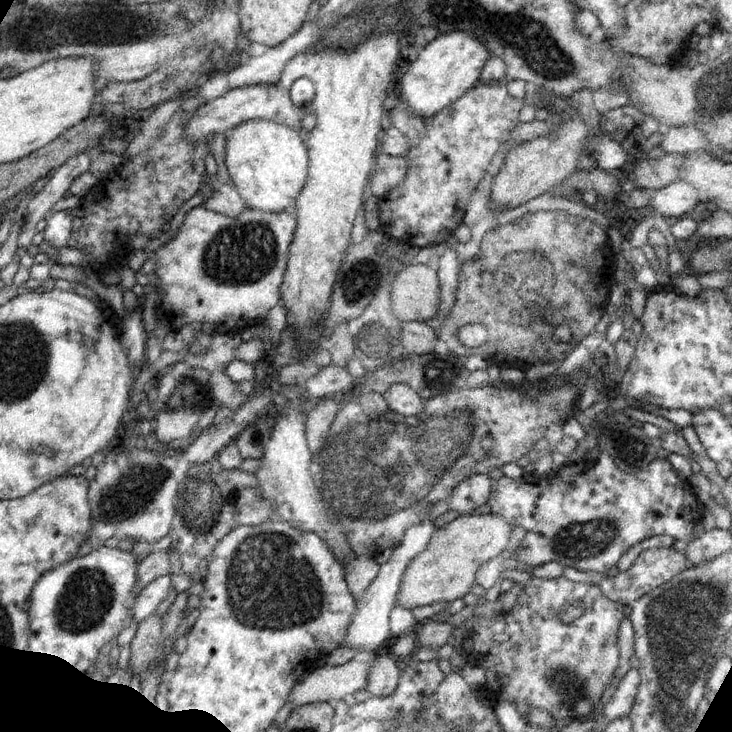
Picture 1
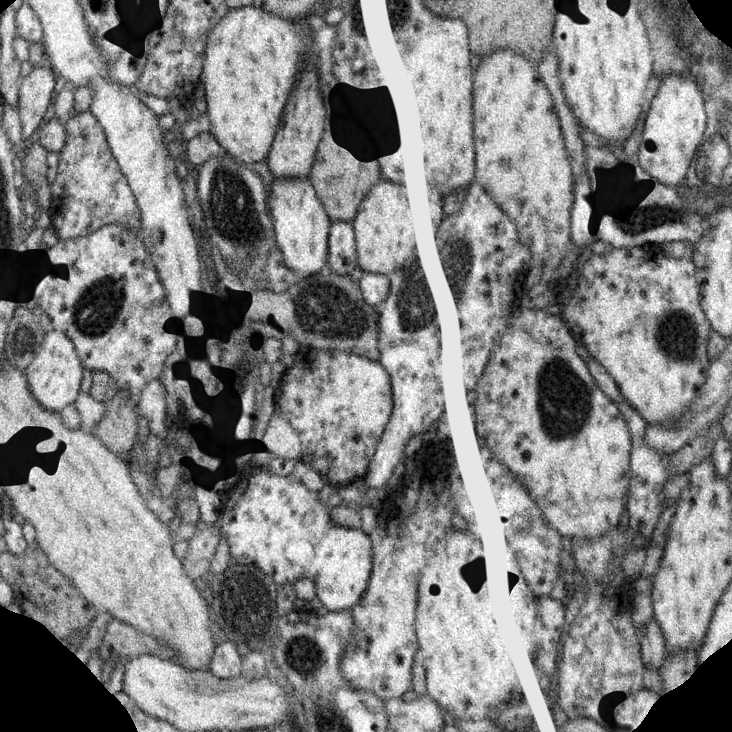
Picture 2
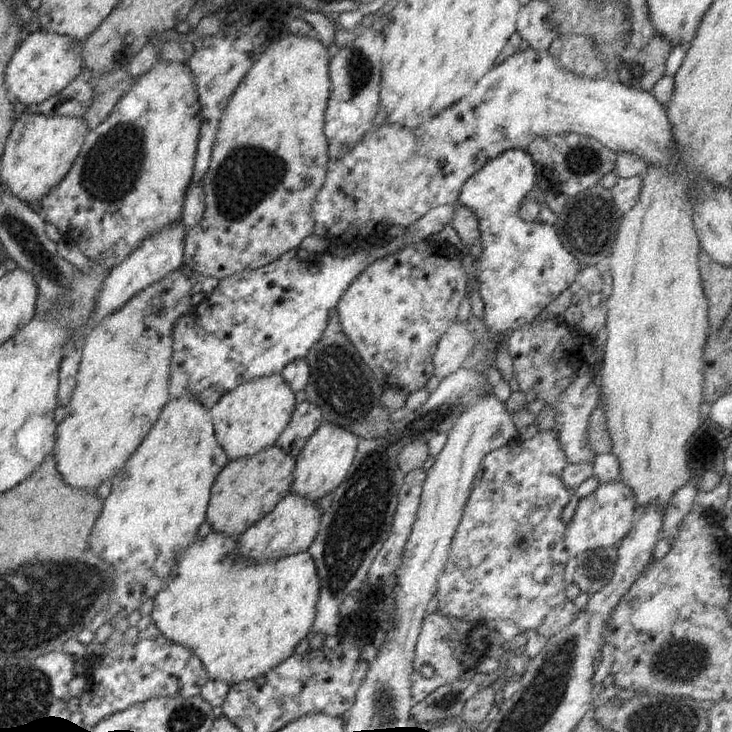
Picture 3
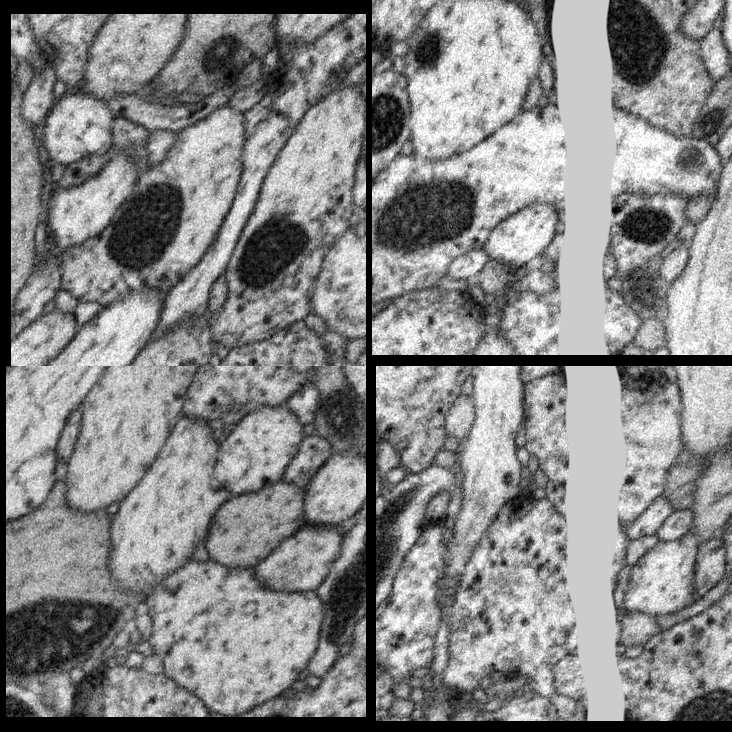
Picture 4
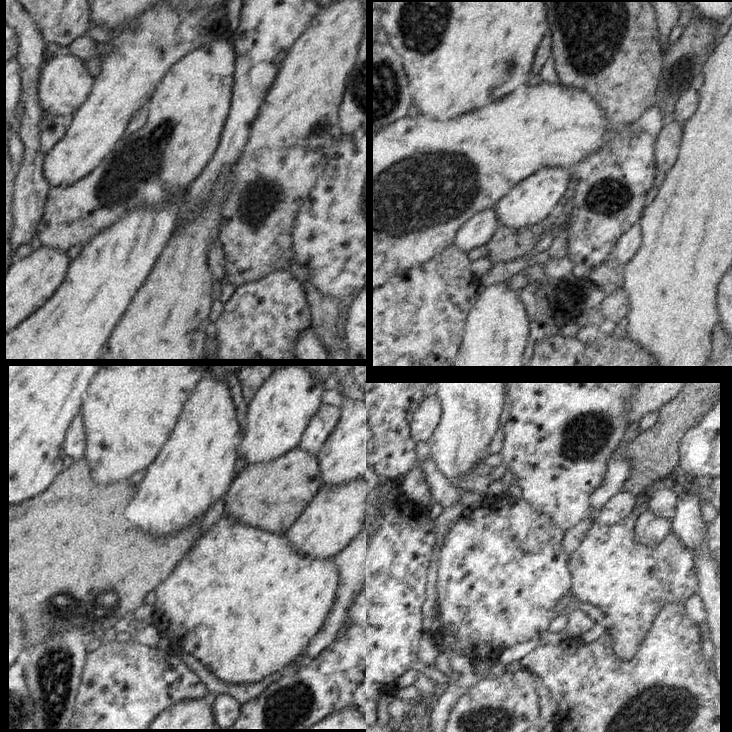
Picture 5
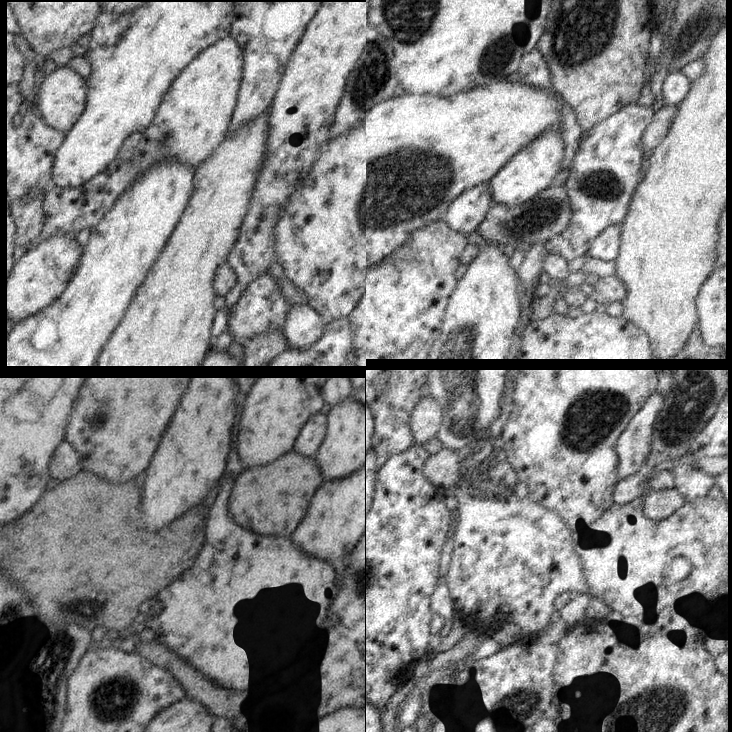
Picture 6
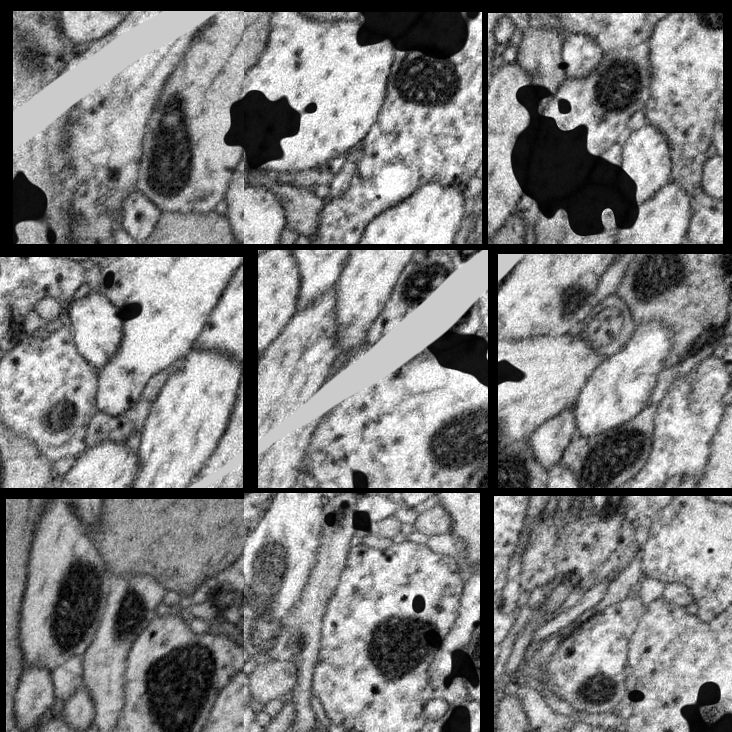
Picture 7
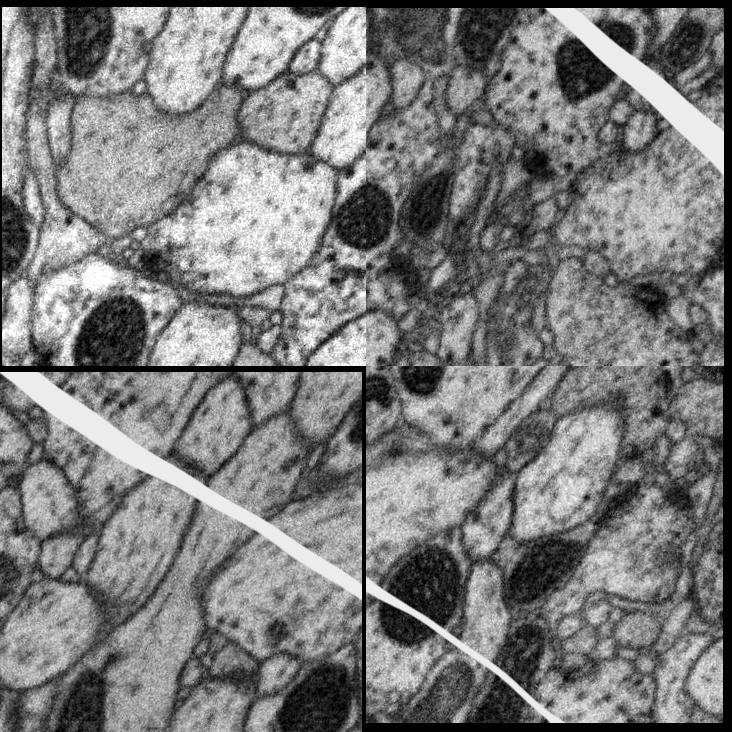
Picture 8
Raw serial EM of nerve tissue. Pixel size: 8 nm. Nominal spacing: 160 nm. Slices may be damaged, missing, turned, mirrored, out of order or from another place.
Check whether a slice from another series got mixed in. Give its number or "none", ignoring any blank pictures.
1

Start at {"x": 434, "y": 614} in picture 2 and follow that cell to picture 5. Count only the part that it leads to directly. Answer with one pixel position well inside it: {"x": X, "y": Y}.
{"x": 467, "y": 28}

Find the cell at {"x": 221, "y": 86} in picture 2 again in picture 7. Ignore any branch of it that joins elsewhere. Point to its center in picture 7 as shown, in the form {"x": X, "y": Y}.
{"x": 317, "y": 90}

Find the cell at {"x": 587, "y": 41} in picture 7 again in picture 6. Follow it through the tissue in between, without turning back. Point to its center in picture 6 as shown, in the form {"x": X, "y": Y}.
{"x": 304, "y": 327}

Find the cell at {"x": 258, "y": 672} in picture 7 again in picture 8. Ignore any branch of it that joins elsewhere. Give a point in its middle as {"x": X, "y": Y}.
{"x": 466, "y": 86}

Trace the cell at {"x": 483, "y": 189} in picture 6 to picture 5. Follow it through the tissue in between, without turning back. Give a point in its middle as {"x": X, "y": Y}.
{"x": 477, "y": 232}

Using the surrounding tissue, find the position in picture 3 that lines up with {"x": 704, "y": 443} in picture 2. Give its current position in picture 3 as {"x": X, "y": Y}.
{"x": 162, "y": 68}

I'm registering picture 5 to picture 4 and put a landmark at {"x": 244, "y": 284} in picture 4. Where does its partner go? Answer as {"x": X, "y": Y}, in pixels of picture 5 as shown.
{"x": 235, "y": 233}

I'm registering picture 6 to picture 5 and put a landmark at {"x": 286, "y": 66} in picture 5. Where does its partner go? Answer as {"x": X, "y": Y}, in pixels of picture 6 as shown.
{"x": 288, "y": 74}

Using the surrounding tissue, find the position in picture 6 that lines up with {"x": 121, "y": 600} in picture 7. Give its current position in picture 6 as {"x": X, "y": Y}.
{"x": 55, "y": 615}

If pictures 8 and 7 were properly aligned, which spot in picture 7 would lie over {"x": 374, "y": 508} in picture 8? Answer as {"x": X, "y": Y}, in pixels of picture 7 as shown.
{"x": 457, "y": 395}

